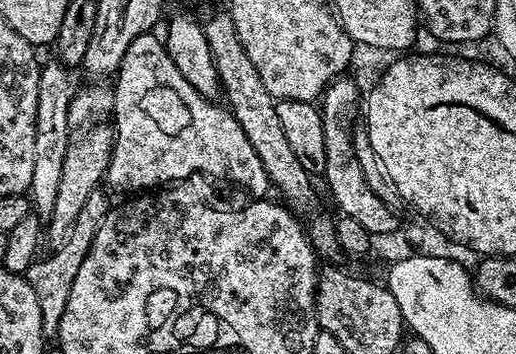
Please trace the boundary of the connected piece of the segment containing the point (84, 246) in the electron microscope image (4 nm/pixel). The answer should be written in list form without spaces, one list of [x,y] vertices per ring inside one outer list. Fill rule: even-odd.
[[[101,188],[92,191],[92,195],[85,200],[80,215],[72,224],[70,232],[55,248],[58,250],[51,257],[43,256],[37,264],[29,265],[24,274],[32,291],[36,291],[37,301],[40,302],[40,317],[47,338],[57,338],[60,319],[64,319],[64,307],[68,307],[68,295],[72,292],[72,282],[76,280],[76,274],[79,273],[85,257],[88,256],[92,239],[96,239],[96,231],[100,231],[100,223],[104,223],[107,213],[112,208],[112,201],[109,201],[102,193]]]

